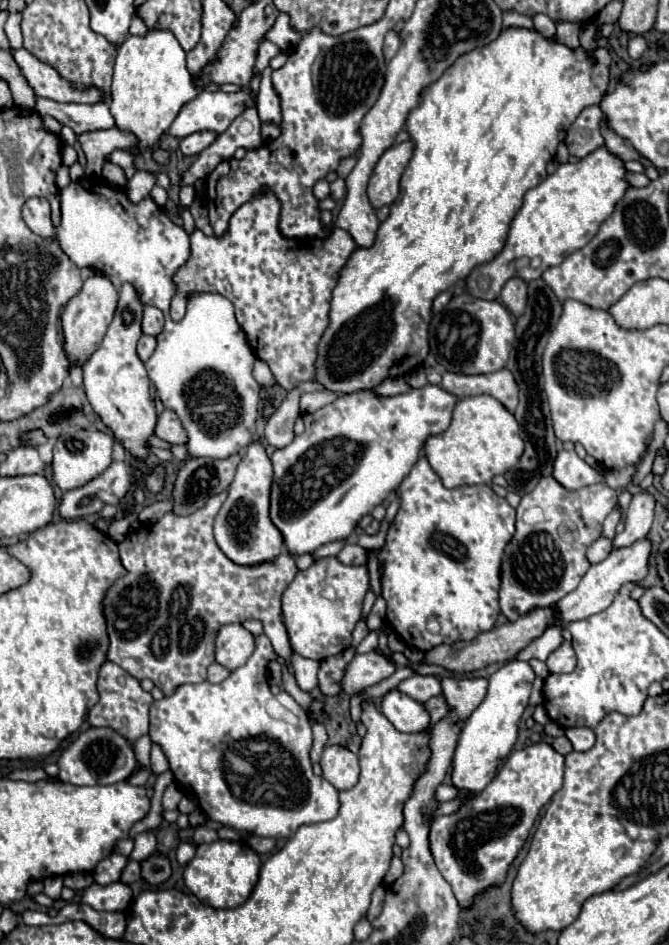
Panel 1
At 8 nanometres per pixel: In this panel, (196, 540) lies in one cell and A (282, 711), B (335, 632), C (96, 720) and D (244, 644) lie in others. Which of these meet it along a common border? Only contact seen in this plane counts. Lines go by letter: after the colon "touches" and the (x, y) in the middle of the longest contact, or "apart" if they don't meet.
A: touches (183, 684)
B: touches (282, 614)
C: touches (122, 668)
D: touches (217, 634)

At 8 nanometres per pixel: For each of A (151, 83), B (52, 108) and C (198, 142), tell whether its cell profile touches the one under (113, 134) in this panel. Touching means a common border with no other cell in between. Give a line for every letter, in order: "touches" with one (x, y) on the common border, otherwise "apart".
A: touches (131, 133)
B: touches (96, 128)
C: apart

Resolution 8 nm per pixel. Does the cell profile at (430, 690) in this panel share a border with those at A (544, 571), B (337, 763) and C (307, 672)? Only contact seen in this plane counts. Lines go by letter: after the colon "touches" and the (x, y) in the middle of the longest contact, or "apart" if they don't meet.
A: apart
B: apart
C: apart

